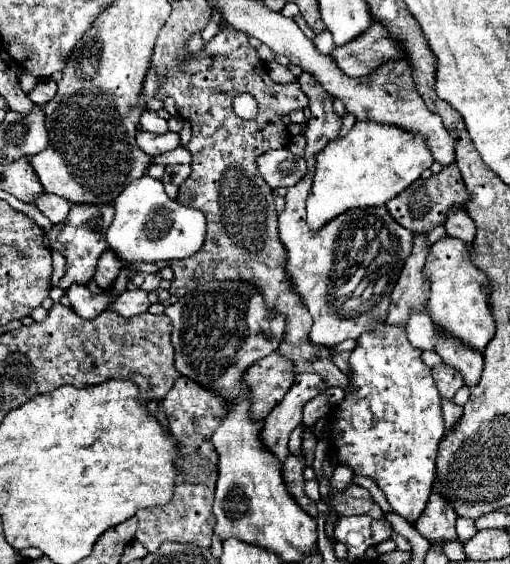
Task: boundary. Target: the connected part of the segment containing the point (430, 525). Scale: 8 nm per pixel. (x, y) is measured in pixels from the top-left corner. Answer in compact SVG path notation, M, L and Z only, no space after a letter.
M431 492L431 500L417 522L417 530L431 544L453 542L457 540L455 518L457 518L455 510L437 492Z

